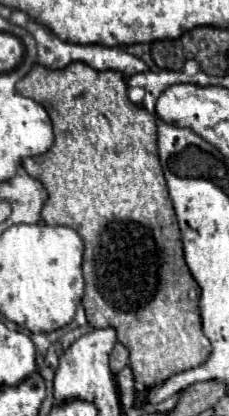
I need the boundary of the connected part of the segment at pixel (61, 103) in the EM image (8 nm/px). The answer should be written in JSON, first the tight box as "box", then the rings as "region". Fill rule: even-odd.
{"box":[16,62,212,386],"region":[[[72,62],[64,70],[50,70],[36,64],[16,84],[16,90],[48,108],[48,116],[54,126],[54,146],[42,156],[24,160],[22,166],[32,178],[40,180],[48,192],[48,200],[42,208],[42,220],[46,224],[68,226],[84,240],[82,270],[86,288],[82,306],[90,326],[116,330],[118,342],[130,352],[134,378],[146,386],[158,386],[172,374],[206,362],[212,346],[202,332],[198,302],[192,300],[194,286],[198,294],[200,288],[184,262],[180,228],[158,160],[156,118],[142,106],[128,100],[128,86],[120,72],[98,72],[82,62]]]}

